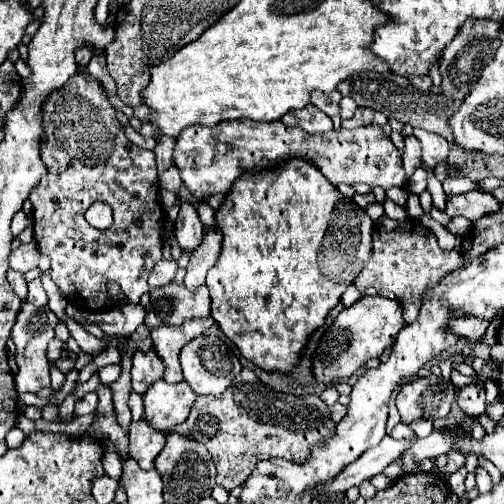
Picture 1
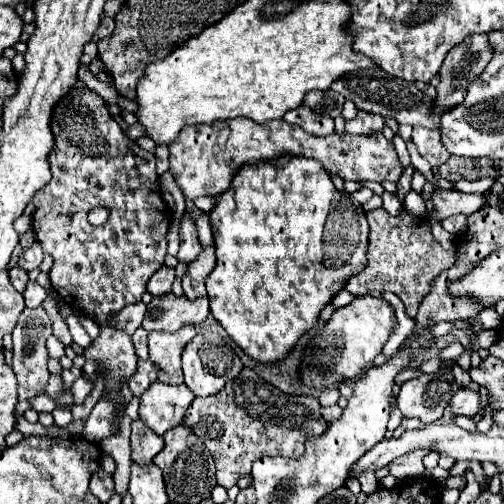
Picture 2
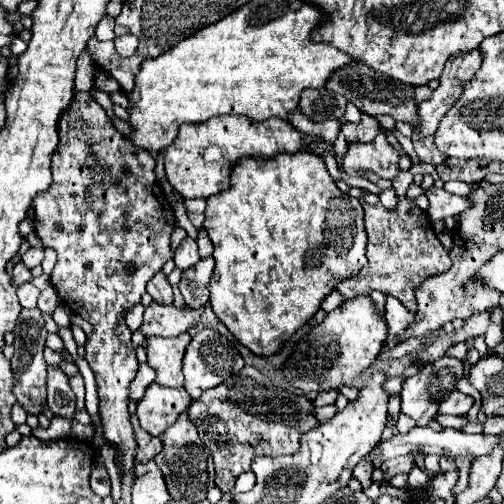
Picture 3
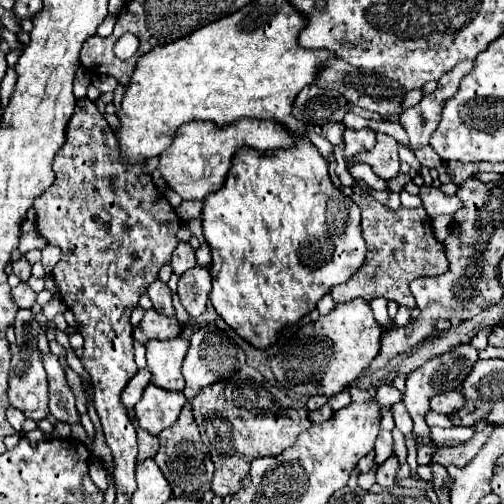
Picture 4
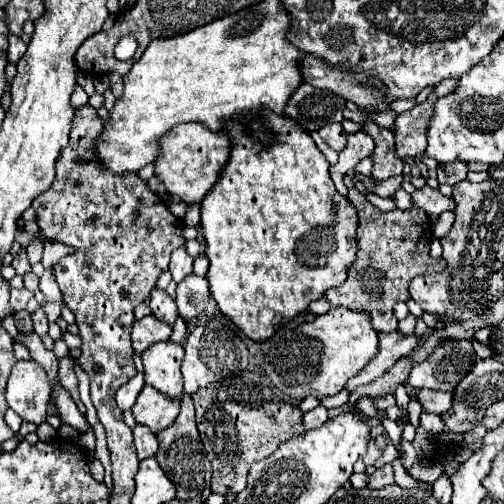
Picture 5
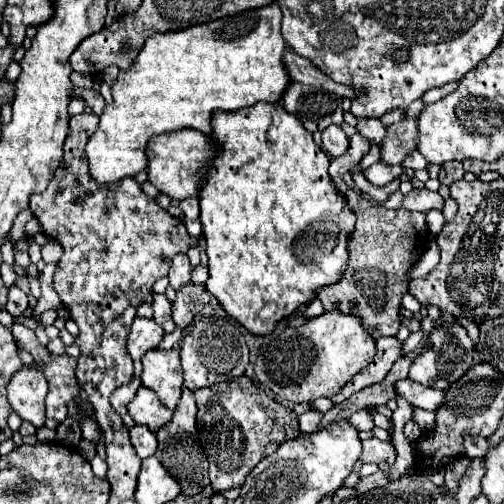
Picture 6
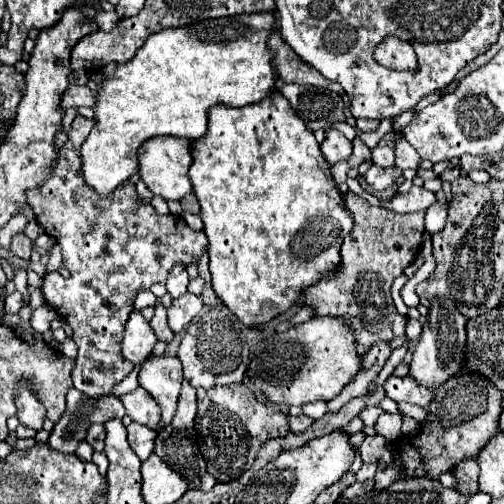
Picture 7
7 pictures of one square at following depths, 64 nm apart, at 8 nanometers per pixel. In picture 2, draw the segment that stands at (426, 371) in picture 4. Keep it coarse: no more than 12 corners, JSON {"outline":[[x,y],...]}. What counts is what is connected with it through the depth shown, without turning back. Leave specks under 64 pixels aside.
{"outline":[[452,366],[402,384],[398,408],[432,424],[460,388]]}

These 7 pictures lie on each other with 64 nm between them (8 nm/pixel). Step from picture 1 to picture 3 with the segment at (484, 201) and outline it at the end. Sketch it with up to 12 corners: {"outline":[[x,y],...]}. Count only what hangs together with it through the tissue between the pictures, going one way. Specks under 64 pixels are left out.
{"outline":[[428,188],[432,222],[458,216],[472,204],[442,188]]}

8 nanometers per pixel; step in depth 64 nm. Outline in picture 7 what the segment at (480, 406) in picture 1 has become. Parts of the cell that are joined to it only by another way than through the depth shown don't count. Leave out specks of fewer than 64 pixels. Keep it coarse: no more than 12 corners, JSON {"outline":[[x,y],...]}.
{"outline":[[394,374],[384,392],[394,402],[428,408],[434,394],[410,376]]}

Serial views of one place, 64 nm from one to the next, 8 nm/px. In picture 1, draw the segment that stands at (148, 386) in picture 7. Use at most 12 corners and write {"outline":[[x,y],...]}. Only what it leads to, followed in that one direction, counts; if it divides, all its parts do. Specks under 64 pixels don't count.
{"outline":[[212,318],[188,320],[150,332],[164,362],[164,380],[182,382],[180,348],[212,328]]}

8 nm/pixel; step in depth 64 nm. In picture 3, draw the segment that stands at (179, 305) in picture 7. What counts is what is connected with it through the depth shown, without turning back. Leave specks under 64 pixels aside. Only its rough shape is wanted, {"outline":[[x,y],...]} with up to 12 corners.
{"outline":[[214,258],[182,272],[178,288],[188,308],[208,304]]}

